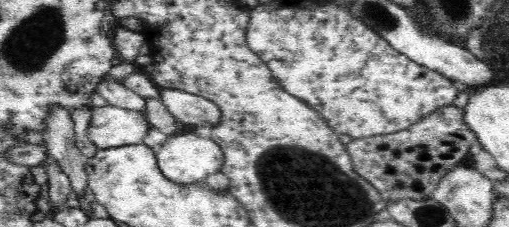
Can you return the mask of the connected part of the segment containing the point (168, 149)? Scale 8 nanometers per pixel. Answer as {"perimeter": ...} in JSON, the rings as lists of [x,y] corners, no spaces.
{"perimeter":[[[194,133],[174,134],[168,136],[163,145],[160,145],[156,152],[156,160],[161,172],[165,177],[173,182],[188,184],[205,180],[208,175],[220,171],[223,165],[223,150],[215,140],[207,134],[200,135]]]}

